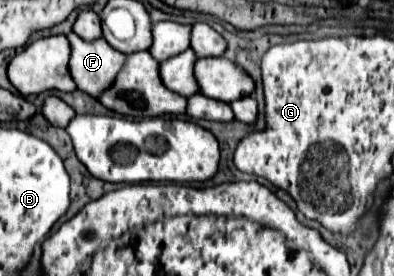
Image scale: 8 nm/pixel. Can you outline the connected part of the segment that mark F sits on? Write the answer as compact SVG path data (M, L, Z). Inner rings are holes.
M75 32L67 34L67 38L71 42L69 70L77 88L93 98L99 98L109 86L113 86L127 56L109 48L103 38L85 42Z

